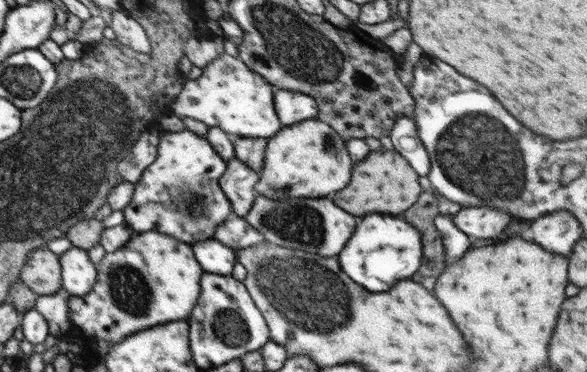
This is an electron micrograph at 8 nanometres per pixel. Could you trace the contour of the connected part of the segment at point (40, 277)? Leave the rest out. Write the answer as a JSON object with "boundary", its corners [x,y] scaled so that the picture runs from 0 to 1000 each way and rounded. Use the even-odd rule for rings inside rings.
{"boundary":[[[78,664],[53,675],[32,750],[63,793],[95,790],[106,772],[101,688]]]}

